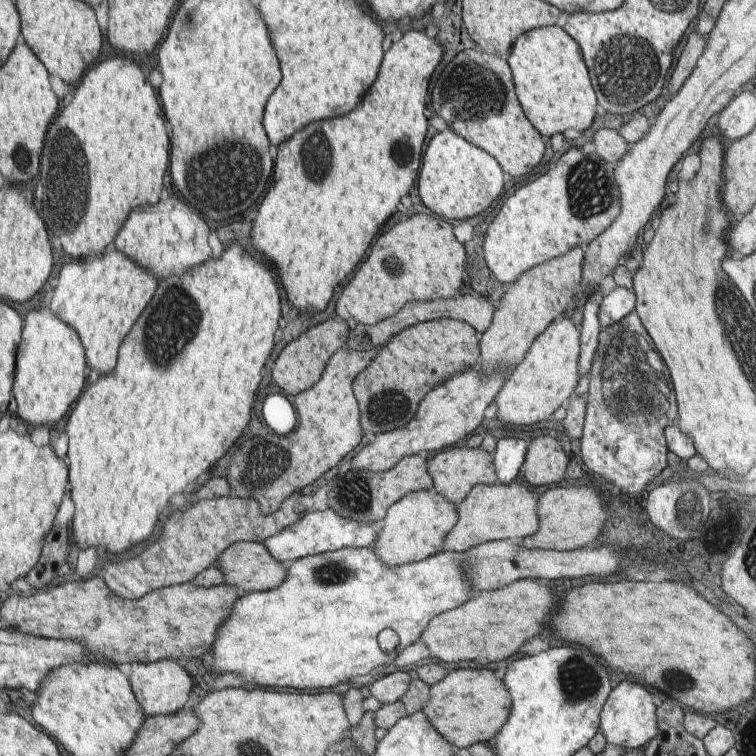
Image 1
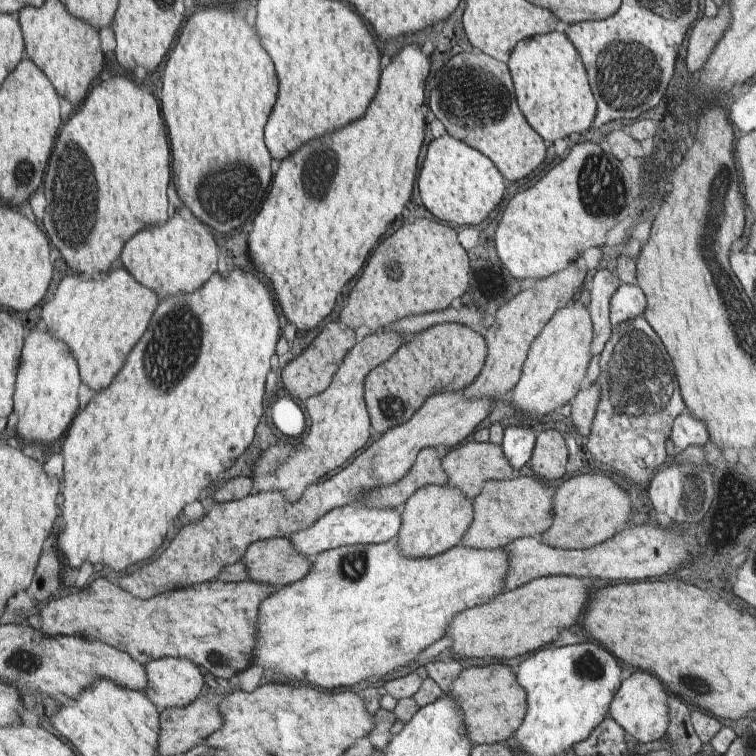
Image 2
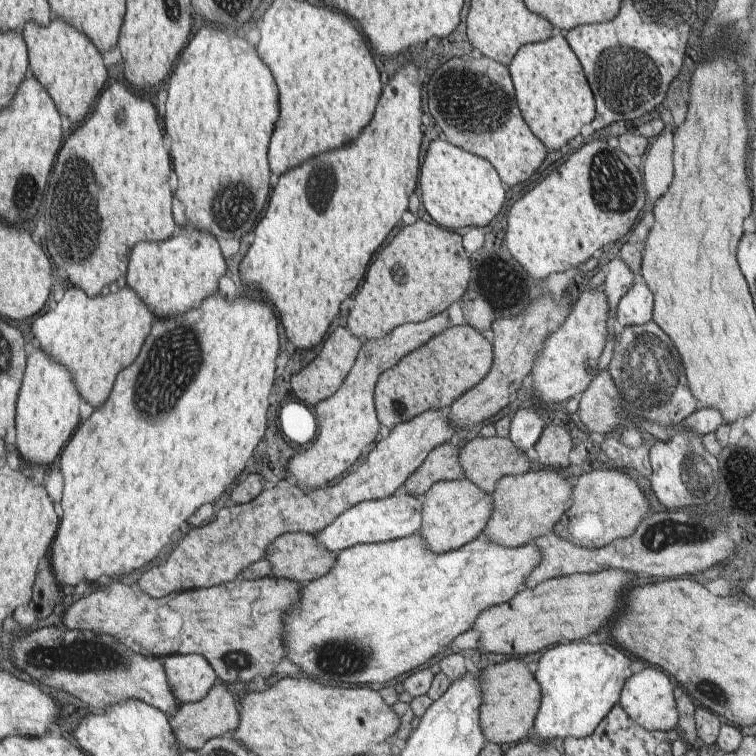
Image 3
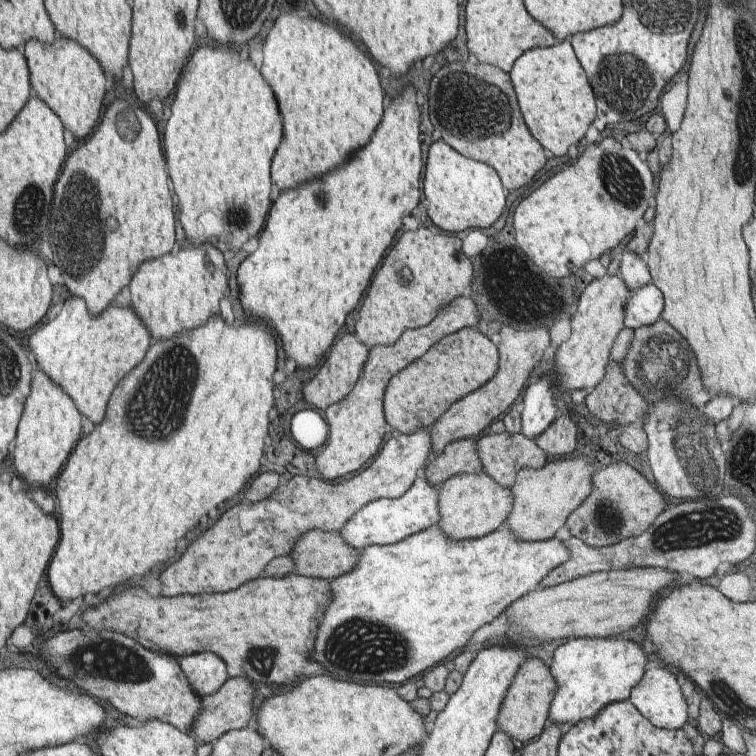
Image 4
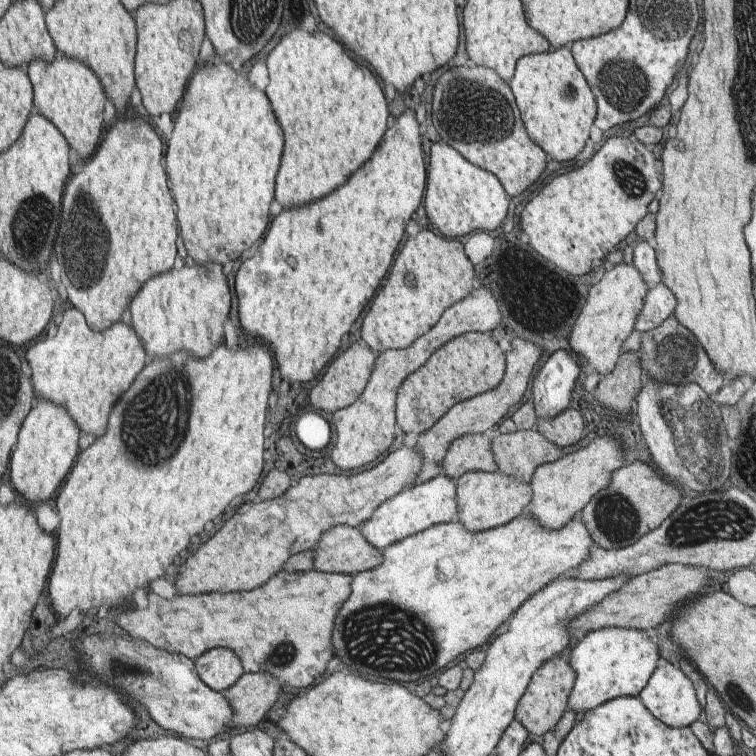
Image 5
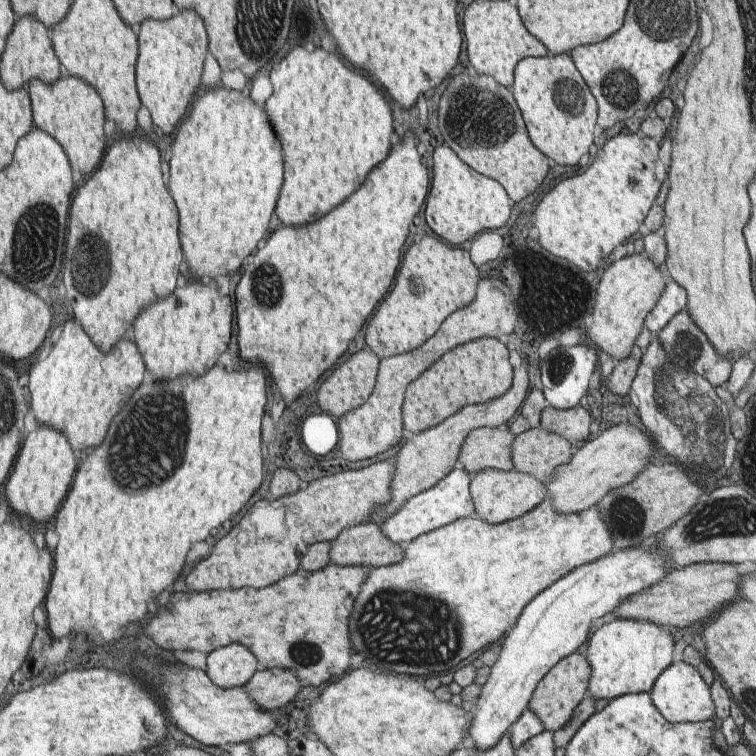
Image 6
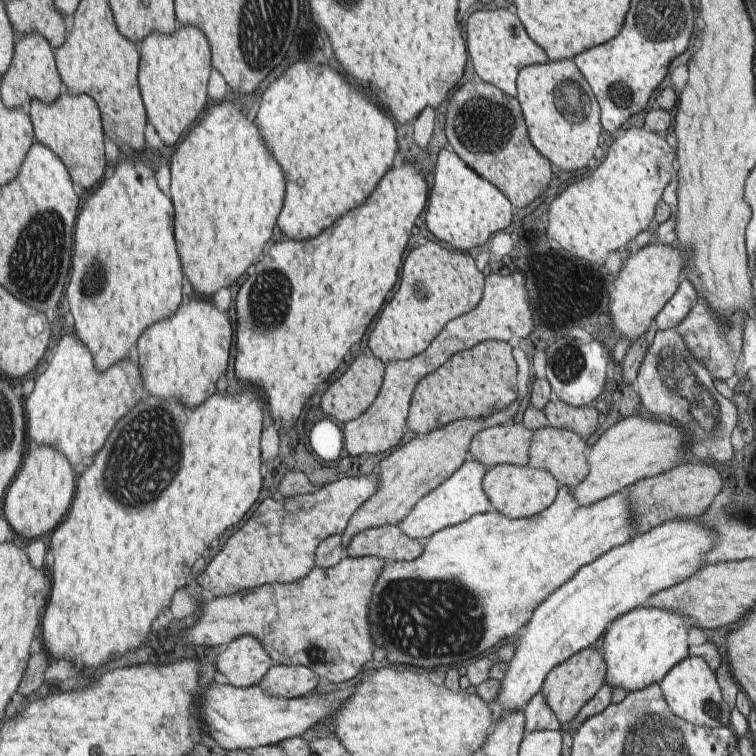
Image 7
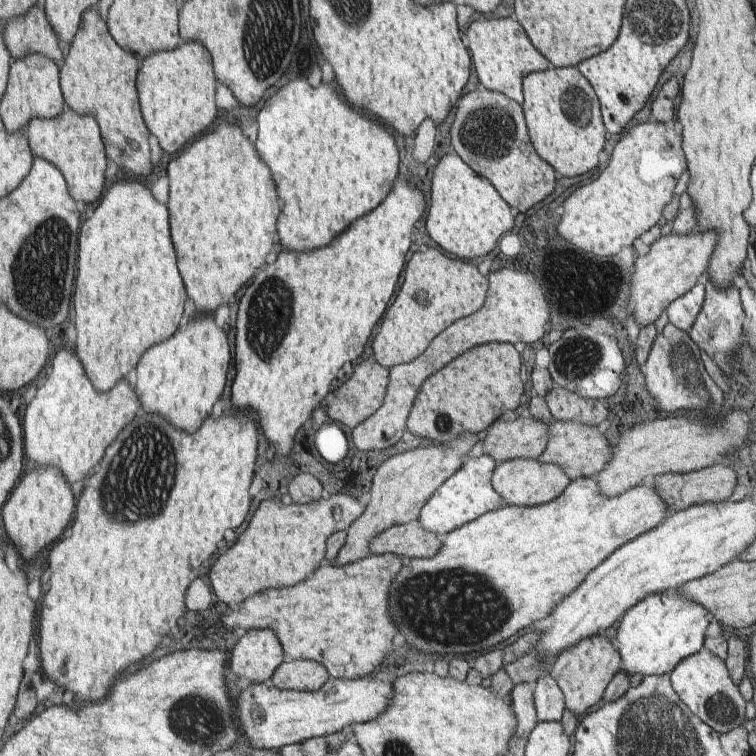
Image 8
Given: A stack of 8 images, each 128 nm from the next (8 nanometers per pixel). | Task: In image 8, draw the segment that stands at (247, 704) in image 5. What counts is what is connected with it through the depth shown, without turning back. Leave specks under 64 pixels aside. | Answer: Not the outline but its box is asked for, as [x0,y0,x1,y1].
[269,659,330,691]

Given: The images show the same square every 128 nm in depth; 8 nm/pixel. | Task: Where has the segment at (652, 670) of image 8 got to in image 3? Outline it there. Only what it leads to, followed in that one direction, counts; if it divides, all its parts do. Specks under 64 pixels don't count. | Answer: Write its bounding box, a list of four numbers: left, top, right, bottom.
[531,641,630,743]

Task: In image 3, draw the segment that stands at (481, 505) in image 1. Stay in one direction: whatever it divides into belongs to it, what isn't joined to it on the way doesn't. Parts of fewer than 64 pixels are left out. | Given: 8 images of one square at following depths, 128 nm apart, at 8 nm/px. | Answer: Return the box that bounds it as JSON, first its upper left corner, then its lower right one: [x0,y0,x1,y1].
[481,468,574,547]

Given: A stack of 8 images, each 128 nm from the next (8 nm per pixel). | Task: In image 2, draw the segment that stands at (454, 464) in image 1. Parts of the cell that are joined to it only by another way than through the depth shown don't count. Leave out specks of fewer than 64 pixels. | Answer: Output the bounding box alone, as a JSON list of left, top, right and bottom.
[442,442,517,499]

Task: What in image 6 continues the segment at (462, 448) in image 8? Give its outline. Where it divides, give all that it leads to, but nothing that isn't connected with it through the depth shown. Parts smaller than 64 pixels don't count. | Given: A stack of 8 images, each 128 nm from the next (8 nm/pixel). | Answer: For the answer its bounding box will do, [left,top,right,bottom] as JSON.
[370,374,528,523]

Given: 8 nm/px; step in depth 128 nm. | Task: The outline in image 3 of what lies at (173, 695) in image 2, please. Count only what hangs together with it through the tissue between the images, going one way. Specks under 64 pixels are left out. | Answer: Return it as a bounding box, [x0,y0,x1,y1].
[162,654,219,704]

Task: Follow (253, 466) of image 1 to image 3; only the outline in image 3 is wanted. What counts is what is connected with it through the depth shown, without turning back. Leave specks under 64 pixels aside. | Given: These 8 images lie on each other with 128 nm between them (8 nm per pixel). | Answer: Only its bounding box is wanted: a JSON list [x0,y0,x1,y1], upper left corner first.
[286,311,451,490]

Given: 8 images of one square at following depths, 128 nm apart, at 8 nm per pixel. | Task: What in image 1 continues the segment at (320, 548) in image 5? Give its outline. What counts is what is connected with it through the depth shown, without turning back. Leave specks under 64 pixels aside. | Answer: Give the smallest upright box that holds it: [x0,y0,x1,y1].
[217,541,289,595]

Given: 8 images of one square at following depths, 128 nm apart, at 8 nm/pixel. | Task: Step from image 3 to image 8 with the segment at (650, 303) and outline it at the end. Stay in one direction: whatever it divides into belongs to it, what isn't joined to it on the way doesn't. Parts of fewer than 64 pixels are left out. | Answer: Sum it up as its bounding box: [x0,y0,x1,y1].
[667,280,705,332]

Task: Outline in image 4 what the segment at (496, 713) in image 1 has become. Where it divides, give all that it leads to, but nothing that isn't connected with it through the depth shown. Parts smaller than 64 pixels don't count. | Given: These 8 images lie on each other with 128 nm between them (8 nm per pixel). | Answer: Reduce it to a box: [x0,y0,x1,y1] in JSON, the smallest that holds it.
[498,657,558,743]

